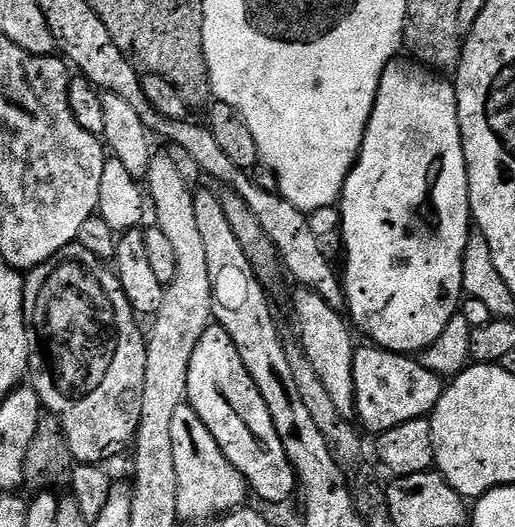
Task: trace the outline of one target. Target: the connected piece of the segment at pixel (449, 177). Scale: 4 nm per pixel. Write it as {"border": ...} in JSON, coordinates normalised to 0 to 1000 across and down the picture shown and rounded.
{"border":[[[790,112],[759,114],[742,133],[734,178],[715,226],[715,245],[707,256],[707,268],[699,279],[699,298],[693,300],[691,313],[683,317],[672,338],[668,366],[660,370],[656,393],[664,414],[664,429],[660,431],[664,486],[666,491],[676,491],[676,503],[664,509],[664,537],[668,541],[672,592],[682,613],[693,624],[699,620],[722,643],[717,647],[728,658],[748,660],[751,668],[814,672],[839,655],[850,641],[850,634],[858,634],[858,626],[866,626],[874,603],[887,598],[897,575],[901,562],[897,490],[909,457],[917,400],[909,381],[905,300],[897,292],[897,262],[889,239],[889,194],[885,192],[885,169],[880,154],[876,150],[860,152],[864,148],[860,142],[849,140],[839,129],[825,127],[806,112]]]}

